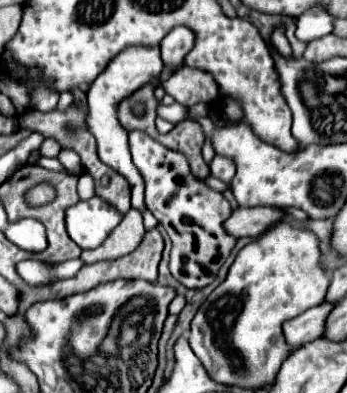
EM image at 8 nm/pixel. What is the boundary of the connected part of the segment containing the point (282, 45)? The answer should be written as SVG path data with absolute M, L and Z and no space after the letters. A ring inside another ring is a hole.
M276 29L276 31L272 33L272 43L274 43L274 47L278 49L278 53L286 53L286 57L292 57L290 43L286 41L286 37L284 37L284 31L282 31L282 29Z

